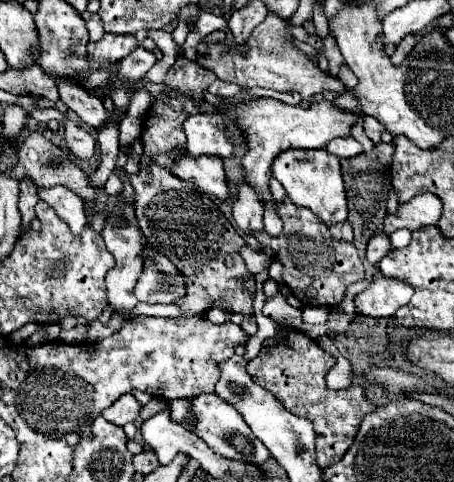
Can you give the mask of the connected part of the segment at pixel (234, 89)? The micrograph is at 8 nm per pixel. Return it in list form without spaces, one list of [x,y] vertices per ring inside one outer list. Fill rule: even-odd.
[[[214,80],[208,90],[212,94],[216,94],[216,96],[222,96],[222,98],[232,98],[232,96],[236,96],[240,92],[238,84],[230,84],[230,82],[224,82],[224,80]]]

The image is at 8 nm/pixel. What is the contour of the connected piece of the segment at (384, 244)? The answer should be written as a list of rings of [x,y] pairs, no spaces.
[[[380,234],[380,236],[374,236],[370,242],[368,242],[368,250],[366,250],[366,260],[370,264],[378,264],[382,256],[386,256],[386,252],[392,250],[390,242],[388,242],[388,236],[386,234]]]

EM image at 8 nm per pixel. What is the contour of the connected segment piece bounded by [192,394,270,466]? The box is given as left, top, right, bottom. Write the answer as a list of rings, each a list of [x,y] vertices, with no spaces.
[[[206,394],[206,396],[196,396],[192,414],[196,418],[196,434],[206,440],[206,444],[220,456],[230,458],[230,460],[242,460],[246,464],[262,466],[268,458],[270,452],[266,452],[266,446],[250,432],[248,424],[230,408],[230,404],[224,404],[224,400],[218,400],[216,394]]]

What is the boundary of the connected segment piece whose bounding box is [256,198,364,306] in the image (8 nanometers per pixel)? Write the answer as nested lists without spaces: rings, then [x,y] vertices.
[[[290,198],[278,202],[278,216],[284,222],[282,234],[278,238],[272,238],[264,232],[258,232],[256,240],[274,248],[276,260],[284,264],[284,284],[304,306],[338,306],[346,288],[352,282],[364,280],[364,264],[358,258],[356,248],[352,244],[334,240],[326,224],[322,224],[318,216],[302,206],[292,204]]]

